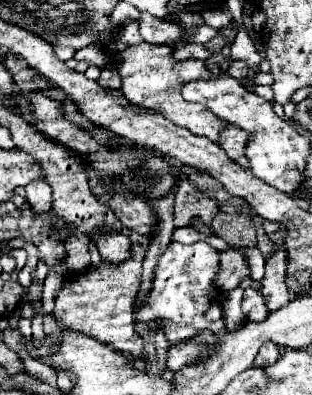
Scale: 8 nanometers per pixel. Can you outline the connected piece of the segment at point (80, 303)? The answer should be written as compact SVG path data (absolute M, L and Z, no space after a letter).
M130 232L130 258L120 264L102 262L96 268L88 268L82 274L70 274L64 288L56 294L56 306L52 310L54 318L68 330L86 334L120 352L130 352L132 356L142 356L142 338L134 332L134 300L140 288L140 274L144 254L148 250L150 238Z

